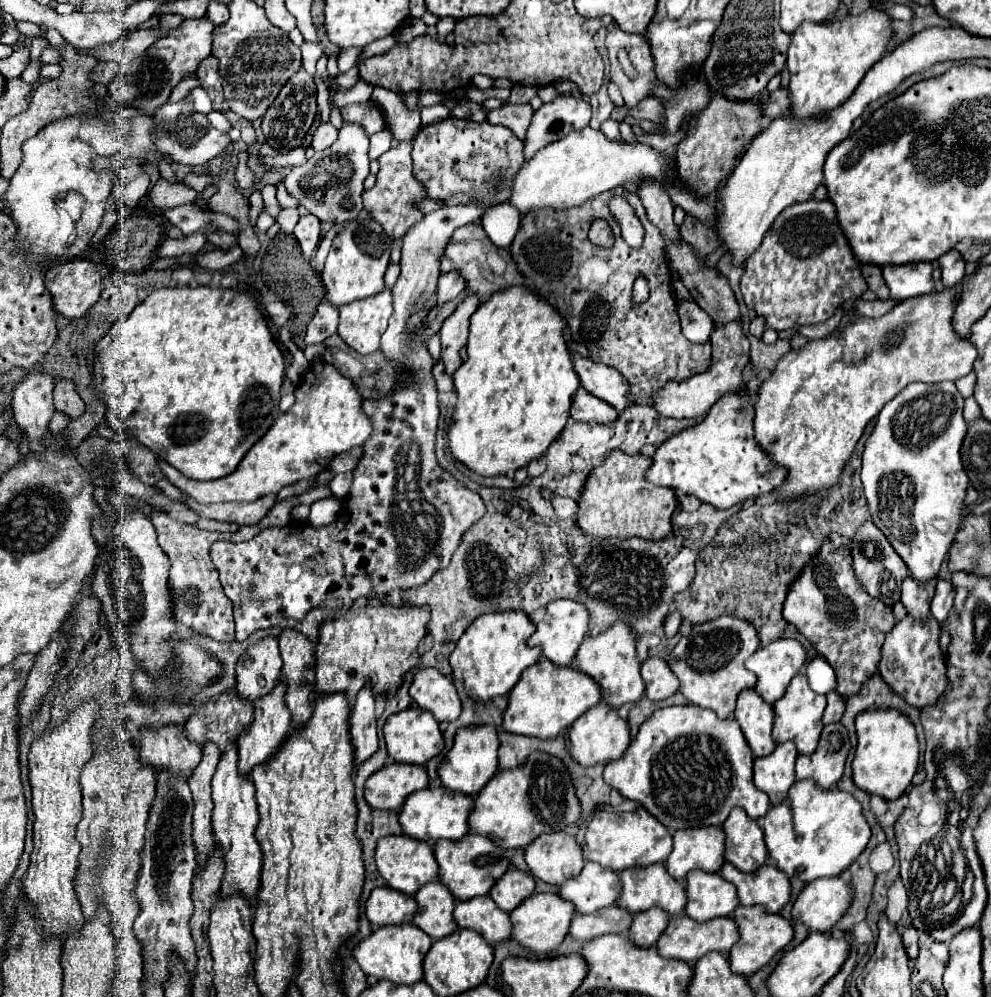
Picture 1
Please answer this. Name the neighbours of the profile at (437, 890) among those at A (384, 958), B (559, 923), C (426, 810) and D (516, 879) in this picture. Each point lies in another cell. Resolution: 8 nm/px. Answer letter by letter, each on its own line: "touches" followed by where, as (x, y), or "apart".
A: touches (422, 930)
B: apart
C: apart
D: apart

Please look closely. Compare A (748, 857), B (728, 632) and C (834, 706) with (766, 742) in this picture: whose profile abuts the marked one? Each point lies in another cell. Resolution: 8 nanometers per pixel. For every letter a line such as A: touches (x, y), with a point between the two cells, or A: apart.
A: apart
B: touches (737, 697)
C: apart

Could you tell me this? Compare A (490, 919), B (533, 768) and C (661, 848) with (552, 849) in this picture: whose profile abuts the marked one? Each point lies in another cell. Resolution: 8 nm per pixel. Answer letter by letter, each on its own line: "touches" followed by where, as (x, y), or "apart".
A: apart
B: touches (545, 833)
C: touches (580, 846)

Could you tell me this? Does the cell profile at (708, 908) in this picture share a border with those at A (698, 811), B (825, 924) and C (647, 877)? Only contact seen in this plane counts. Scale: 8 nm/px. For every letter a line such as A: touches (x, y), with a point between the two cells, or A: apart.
A: apart
B: apart
C: touches (686, 896)

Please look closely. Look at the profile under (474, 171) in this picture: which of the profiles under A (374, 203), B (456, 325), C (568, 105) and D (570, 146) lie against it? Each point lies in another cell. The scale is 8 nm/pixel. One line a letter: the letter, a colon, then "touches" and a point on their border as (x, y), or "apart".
A: touches (420, 183)
B: apart
C: touches (523, 151)
D: touches (512, 179)

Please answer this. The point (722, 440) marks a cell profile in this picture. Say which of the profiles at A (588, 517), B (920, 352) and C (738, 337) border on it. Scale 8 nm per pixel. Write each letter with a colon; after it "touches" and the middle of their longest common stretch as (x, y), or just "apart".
A: touches (658, 484)
B: touches (764, 448)
C: touches (719, 398)

